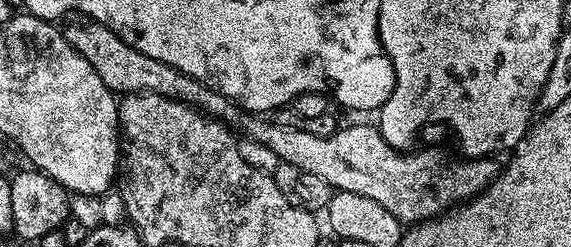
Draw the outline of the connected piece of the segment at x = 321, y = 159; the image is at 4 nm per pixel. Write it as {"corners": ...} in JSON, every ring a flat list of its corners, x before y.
{"corners":[[85,24,86,26,65,27,64,33,68,44,96,68,100,80,113,90,115,95,159,94,187,102,203,114,225,122,231,128,239,126,245,137,258,141,276,152,279,163,287,162,292,168,301,168,312,172,312,176,321,176,331,191,357,192,359,196,368,196,376,204,384,204,396,220,404,224,428,222,446,213,455,203,469,202,480,191,485,190,500,173,500,166,493,157,466,158,462,162,445,162,442,158,433,158,430,154,414,154,394,150,384,140,377,125,346,126,343,125,332,136,312,136,312,132,300,132,300,128,285,126,266,116,254,112,244,112,242,107,225,98,220,92,208,89,192,76,181,74,160,60,144,56,132,48,116,32,107,26]]}

